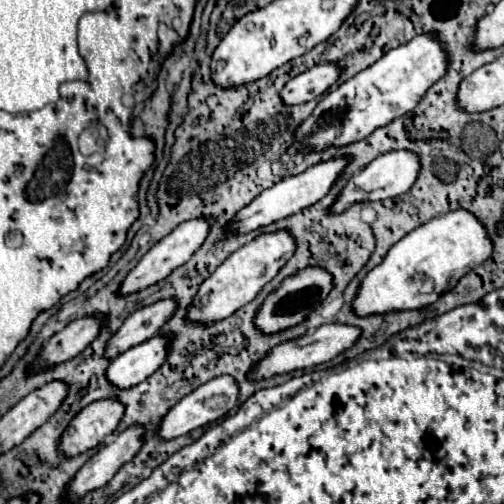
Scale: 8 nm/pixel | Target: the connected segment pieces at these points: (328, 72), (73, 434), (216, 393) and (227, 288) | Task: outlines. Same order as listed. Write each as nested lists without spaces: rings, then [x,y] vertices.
[[[334,63],[316,65],[308,71],[300,73],[298,77],[290,79],[282,87],[280,99],[284,105],[300,105],[300,103],[312,101],[314,97],[320,97],[330,85],[336,83],[338,73],[340,73],[340,69]]]
[[[104,399],[90,403],[68,423],[66,431],[60,437],[58,451],[66,459],[74,459],[76,455],[86,453],[88,449],[102,443],[104,437],[118,427],[122,415],[124,405],[120,401]]]
[[[222,375],[222,377],[216,377],[204,385],[200,385],[196,391],[192,391],[190,395],[182,397],[160,421],[160,427],[158,427],[158,437],[164,439],[164,441],[170,441],[170,439],[176,439],[180,435],[186,435],[206,423],[212,423],[220,417],[224,417],[234,405],[236,405],[236,399],[238,399],[238,385],[232,377],[228,375]]]
[[[288,231],[276,233],[262,233],[258,239],[246,243],[238,251],[234,251],[198,289],[192,305],[186,311],[186,319],[198,325],[212,325],[214,321],[226,319],[228,315],[236,313],[240,307],[250,303],[260,289],[270,283],[276,273],[284,267],[284,263],[294,253],[294,239]]]

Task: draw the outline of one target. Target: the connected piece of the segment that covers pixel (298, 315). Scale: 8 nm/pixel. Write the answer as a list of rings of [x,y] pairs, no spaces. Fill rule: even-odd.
[[[306,267],[304,271],[298,271],[296,275],[284,279],[282,285],[264,299],[260,311],[256,313],[256,327],[260,327],[260,331],[264,333],[272,333],[302,323],[308,317],[308,313],[320,305],[320,301],[328,295],[330,289],[332,289],[332,275],[320,271],[320,267]]]

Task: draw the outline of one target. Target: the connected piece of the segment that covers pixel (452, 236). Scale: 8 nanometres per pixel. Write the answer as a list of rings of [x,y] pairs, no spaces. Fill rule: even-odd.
[[[460,209],[440,215],[402,237],[396,245],[390,247],[382,263],[366,273],[352,301],[352,311],[358,317],[366,317],[422,309],[434,303],[442,293],[450,291],[460,281],[460,277],[484,263],[490,253],[492,243],[488,243],[484,227],[480,227],[480,221],[474,215],[468,215],[468,211]],[[426,279],[434,281],[434,291],[428,295],[420,295],[418,289],[424,285]]]

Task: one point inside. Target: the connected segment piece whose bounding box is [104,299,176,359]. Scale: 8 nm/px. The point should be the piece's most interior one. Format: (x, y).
(146, 322)

